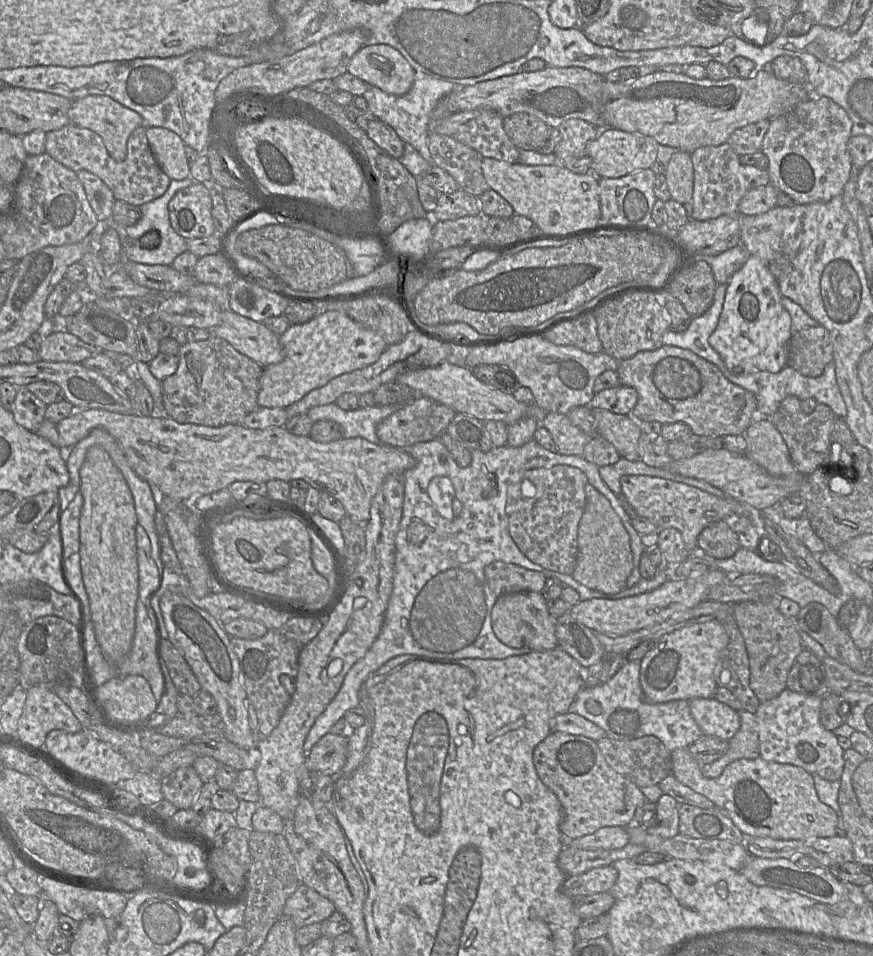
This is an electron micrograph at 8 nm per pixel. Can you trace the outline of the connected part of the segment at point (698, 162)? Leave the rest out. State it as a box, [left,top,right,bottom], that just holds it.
[690,142,769,221]

